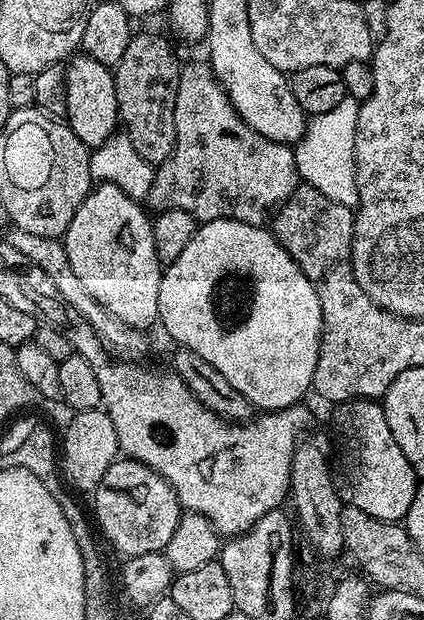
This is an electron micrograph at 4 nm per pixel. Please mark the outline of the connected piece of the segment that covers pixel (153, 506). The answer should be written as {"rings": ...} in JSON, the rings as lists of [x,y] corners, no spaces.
{"rings":[[[118,457],[117,461],[103,472],[96,490],[92,491],[93,510],[105,538],[121,553],[134,558],[147,552],[164,551],[167,540],[175,533],[183,513],[183,507],[175,496],[171,484],[163,480],[151,468],[134,458]]]}

